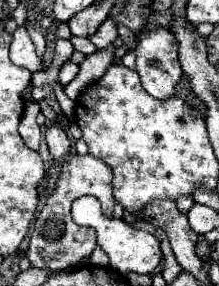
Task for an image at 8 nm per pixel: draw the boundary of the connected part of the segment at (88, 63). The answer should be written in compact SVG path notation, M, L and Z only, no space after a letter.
M111 45L109 49L101 49L101 51L95 51L93 55L85 57L85 61L81 63L81 71L65 87L65 93L67 93L69 99L75 101L85 87L89 87L91 83L95 83L97 79L103 77L103 73L107 71L107 67L113 63L113 51L115 51L115 47Z

